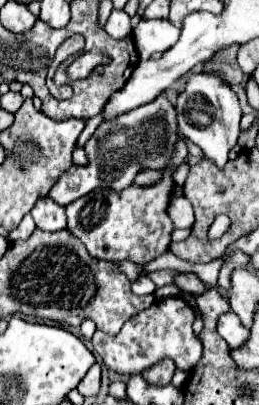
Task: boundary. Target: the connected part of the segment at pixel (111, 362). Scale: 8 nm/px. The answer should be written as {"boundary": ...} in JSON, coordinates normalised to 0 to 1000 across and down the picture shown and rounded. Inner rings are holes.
{"boundary":[[[699,733],[622,738],[598,743],[575,763],[498,788],[452,827],[367,817],[351,842],[359,842],[359,862],[390,877],[413,911],[459,926],[552,921],[575,901],[614,896],[629,881],[668,886],[691,911],[730,916],[776,886],[776,862],[784,862],[776,842],[753,832],[737,812],[745,793],[753,793],[753,768]]]}

